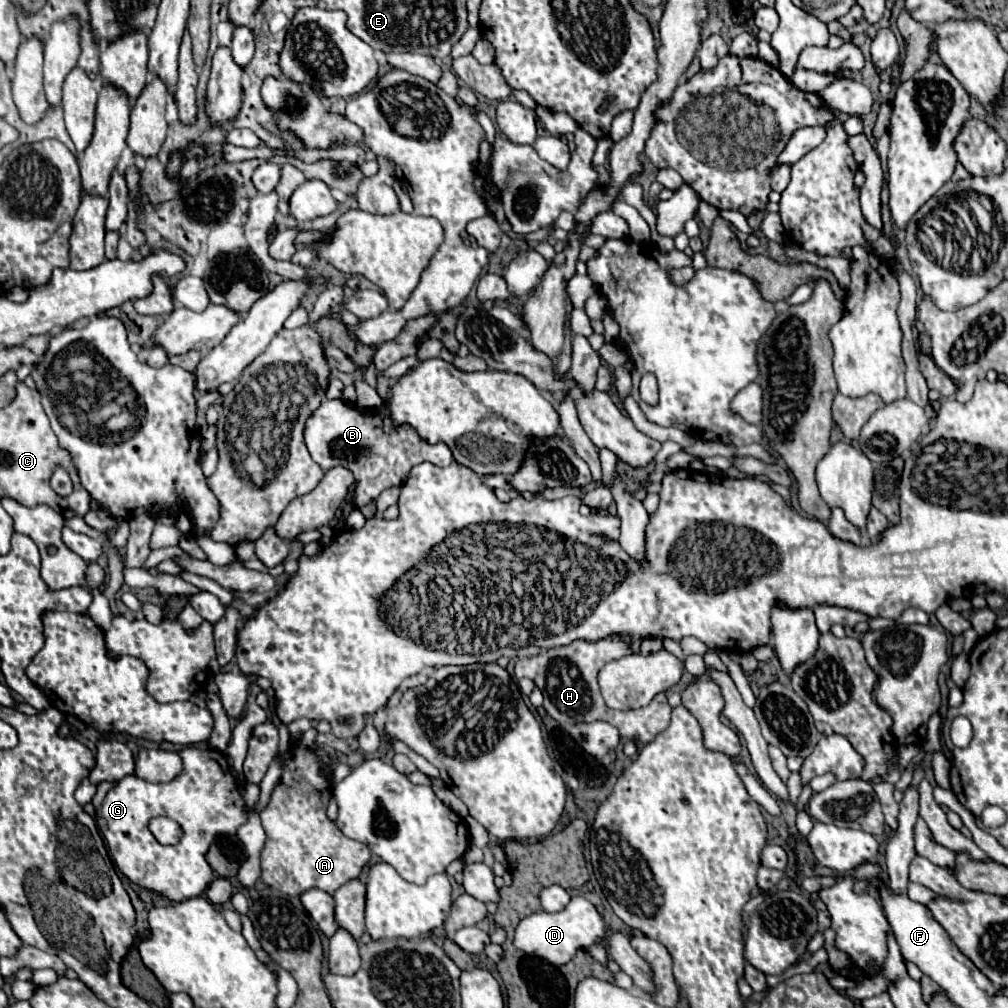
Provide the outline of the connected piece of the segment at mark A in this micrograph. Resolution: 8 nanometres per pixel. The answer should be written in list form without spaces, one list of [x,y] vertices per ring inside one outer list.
[[[309,728],[281,756],[281,780],[261,812],[261,824],[267,834],[261,852],[261,880],[287,896],[301,896],[311,888],[333,894],[345,882],[357,878],[371,858],[365,844],[341,834],[337,824],[327,816],[333,780],[317,756],[319,746],[315,736],[317,730]]]

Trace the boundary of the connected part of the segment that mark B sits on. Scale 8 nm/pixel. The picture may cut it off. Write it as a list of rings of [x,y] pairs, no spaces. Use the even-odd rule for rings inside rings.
[[[325,400],[309,416],[303,438],[309,454],[323,470],[345,466],[355,474],[355,506],[363,506],[369,500],[375,500],[383,490],[391,486],[401,486],[407,480],[409,470],[421,462],[433,462],[441,468],[451,464],[451,452],[443,442],[431,446],[423,442],[411,426],[393,426],[387,404],[375,416],[365,416],[345,400]]]

